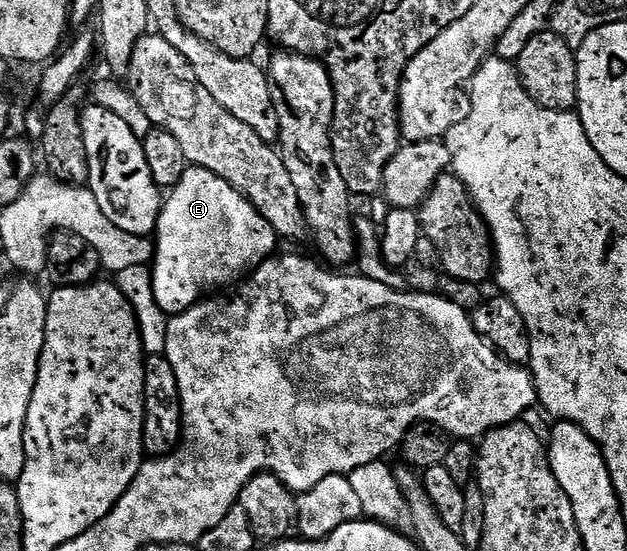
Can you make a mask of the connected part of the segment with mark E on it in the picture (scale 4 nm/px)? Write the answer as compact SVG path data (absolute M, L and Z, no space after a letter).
M189 167L178 183L170 186L168 193L171 194L166 194L159 221L155 224L155 256L150 266L153 298L164 313L183 313L208 295L234 286L244 274L258 269L276 252L277 236L273 227L262 218L251 201L246 201L229 183L225 183L225 179L221 179L213 171Z

